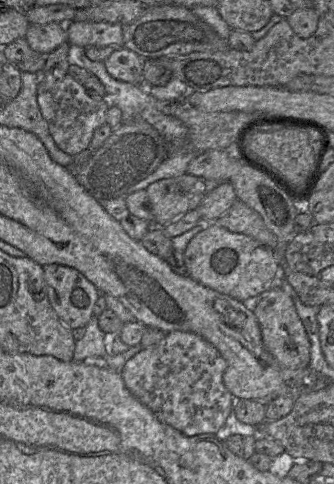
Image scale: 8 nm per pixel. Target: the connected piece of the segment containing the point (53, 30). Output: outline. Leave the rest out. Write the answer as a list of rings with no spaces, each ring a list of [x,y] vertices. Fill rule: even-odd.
[[[57,22],[30,24],[24,38],[34,51],[48,55],[67,42],[65,25]]]

